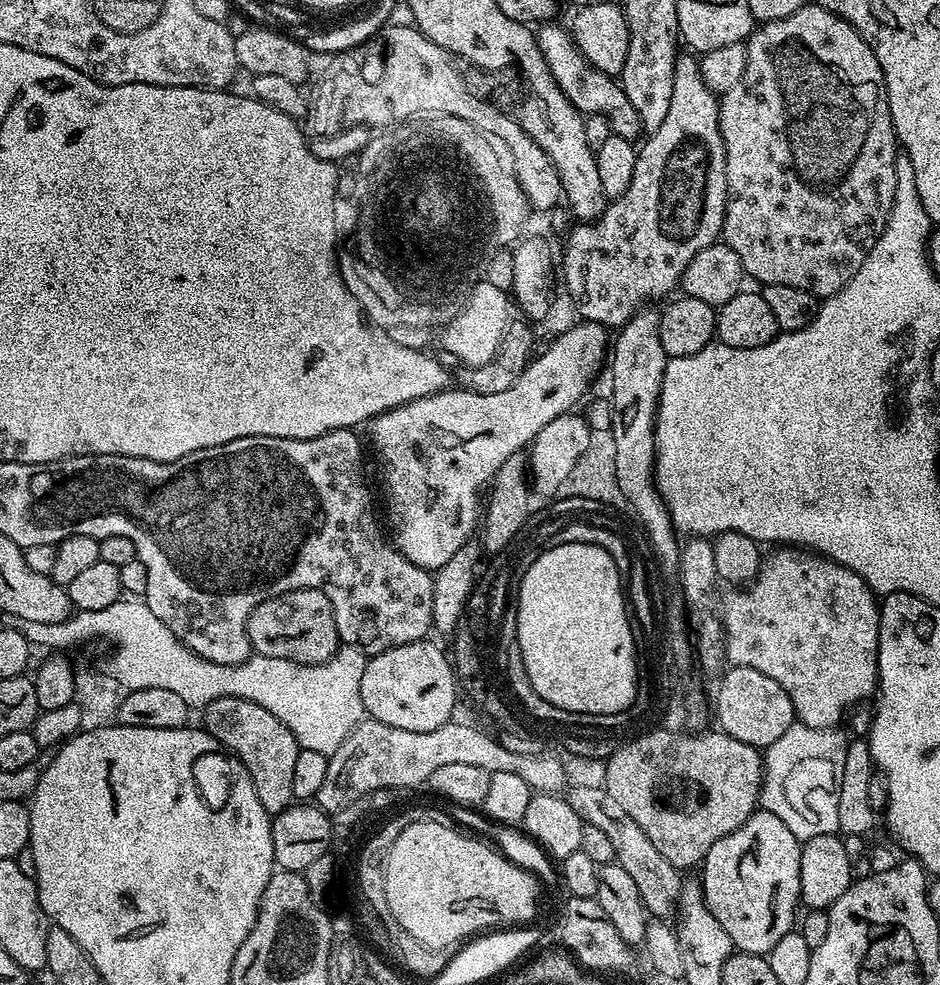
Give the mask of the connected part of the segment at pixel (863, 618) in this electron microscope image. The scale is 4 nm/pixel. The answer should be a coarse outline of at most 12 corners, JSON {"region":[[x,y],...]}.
{"region":[[792,546],[724,600],[724,655],[836,728],[877,691],[880,606]]}

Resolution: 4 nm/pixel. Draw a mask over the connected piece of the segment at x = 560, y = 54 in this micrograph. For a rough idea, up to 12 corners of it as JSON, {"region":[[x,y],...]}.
{"region":[[548,22],[536,41],[554,82],[579,112],[636,142],[638,110],[613,77]]}

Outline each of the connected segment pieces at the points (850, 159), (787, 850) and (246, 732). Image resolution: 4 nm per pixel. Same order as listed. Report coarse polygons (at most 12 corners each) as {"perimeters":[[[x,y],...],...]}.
{"perimeters":[[[815,2],[722,93],[723,243],[842,290],[894,202],[882,66]],[[757,810],[704,855],[737,953],[793,931],[802,844]],[[246,698],[202,709],[204,731],[238,757],[273,817],[294,801],[301,746]]]}

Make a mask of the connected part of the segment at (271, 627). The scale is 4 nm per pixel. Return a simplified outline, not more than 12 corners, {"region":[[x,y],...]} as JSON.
{"region":[[319,588],[290,590],[248,619],[255,655],[321,664],[341,647]]}

